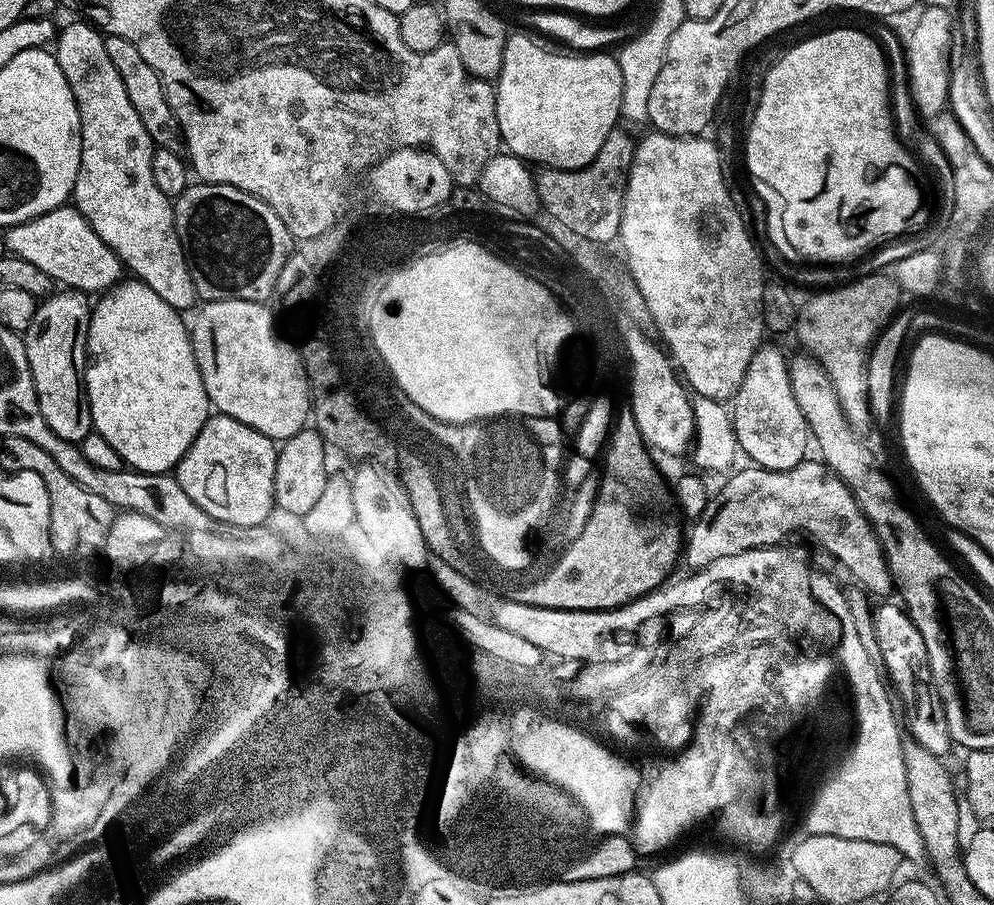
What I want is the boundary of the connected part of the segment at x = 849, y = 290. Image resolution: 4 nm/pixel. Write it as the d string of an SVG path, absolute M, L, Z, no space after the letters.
M891 275L886 276L864 276L861 280L853 279L851 282L843 283L837 287L829 287L827 290L817 291L817 296L812 296L808 301L803 301L798 312L798 332L800 328L800 340L805 344L807 351L815 360L819 360L832 381L840 408L853 428L863 429L864 423L870 420L866 357L870 352L870 345L877 339L878 333L893 319L897 311L902 291Z

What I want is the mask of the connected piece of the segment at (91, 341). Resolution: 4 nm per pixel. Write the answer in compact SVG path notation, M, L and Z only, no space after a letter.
M128 278L128 281L126 280L113 284L107 292L97 299L100 300L97 304L95 301L94 307L90 312L86 367L84 369L84 388L88 392L88 405L92 415L92 426L95 432L102 434L102 438L106 438L106 442L110 442L110 446L114 446L114 450L120 455L121 461L127 467L134 468L138 472L171 473L186 454L186 450L194 442L196 435L202 430L204 423L207 422L210 415L210 401L204 389L202 374L196 365L196 355L192 349L190 328L186 320L184 324L185 317L166 302L162 302L162 298L158 298L158 294L154 294L154 290L150 290L150 286L146 286L141 280L135 278Z

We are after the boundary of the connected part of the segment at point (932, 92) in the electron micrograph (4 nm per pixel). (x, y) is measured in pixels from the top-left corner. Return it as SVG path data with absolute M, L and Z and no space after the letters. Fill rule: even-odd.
M936 4L928 7L918 18L916 24L910 32L910 38L906 40L906 67L909 83L909 91L912 103L917 113L926 120L937 117L939 113L945 111L949 101L949 85L952 77L948 72L948 50L952 40L952 28L954 32L954 16L942 6Z

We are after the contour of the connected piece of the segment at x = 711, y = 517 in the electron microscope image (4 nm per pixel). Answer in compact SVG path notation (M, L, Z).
M805 458L801 464L790 470L766 470L755 466L747 466L741 472L736 472L709 499L700 516L695 517L693 526L686 532L686 552L688 564L692 570L702 569L718 558L726 558L730 554L742 554L751 548L771 548L785 543L784 536L791 532L805 532L813 536L815 543L824 547L836 559L841 569L852 575L851 579L859 584L865 592L876 598L888 598L894 592L892 571L884 557L884 551L872 524L860 509L860 503L854 494L838 478L835 472L824 463L823 459Z

